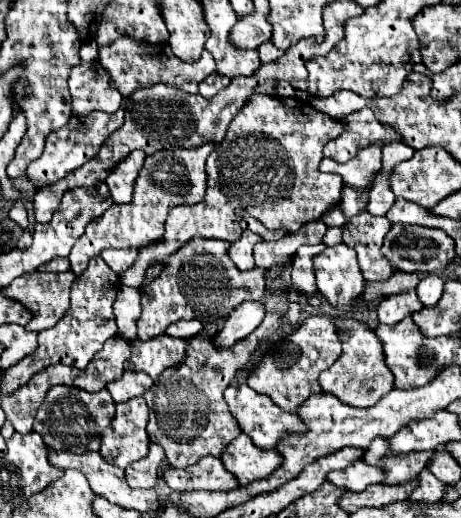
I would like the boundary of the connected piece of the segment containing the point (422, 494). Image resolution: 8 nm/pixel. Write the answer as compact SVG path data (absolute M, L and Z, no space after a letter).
M427 468L423 472L419 472L419 486L413 490L413 494L409 496L409 502L439 502L443 492L445 492L445 484L441 480L437 480L431 472L427 472Z

